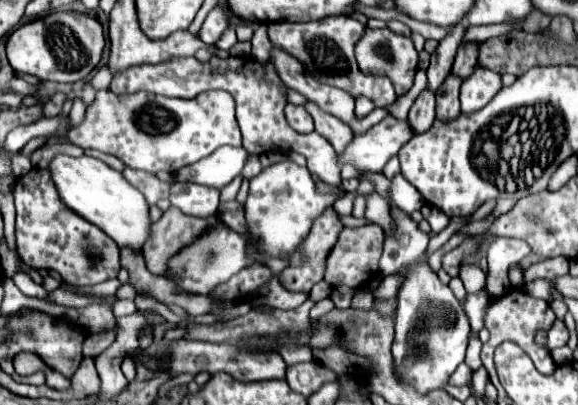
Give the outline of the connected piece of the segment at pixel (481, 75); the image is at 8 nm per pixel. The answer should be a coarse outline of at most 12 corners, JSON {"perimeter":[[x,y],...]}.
{"perimeter":[[477,66],[461,86],[461,112],[483,108],[503,88],[501,74]]}

